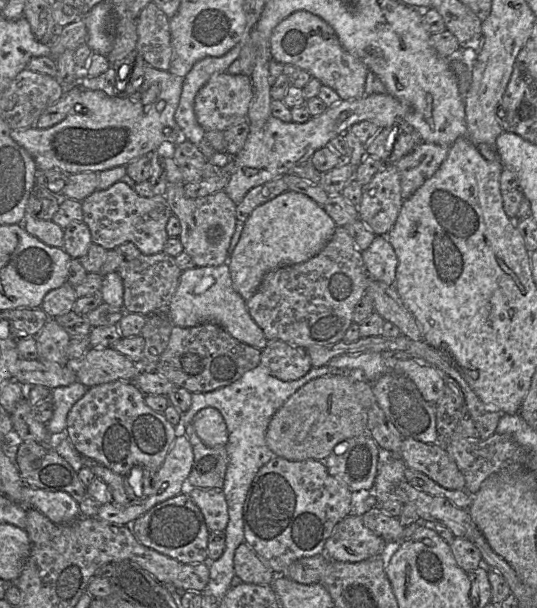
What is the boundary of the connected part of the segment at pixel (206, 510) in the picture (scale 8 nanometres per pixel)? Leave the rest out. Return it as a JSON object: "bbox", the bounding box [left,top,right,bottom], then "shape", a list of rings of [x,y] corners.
{"bbox":[184,488,229,532],"shape":[[[186,488],[184,493],[199,507],[210,532],[225,531],[229,514],[223,489]]]}

